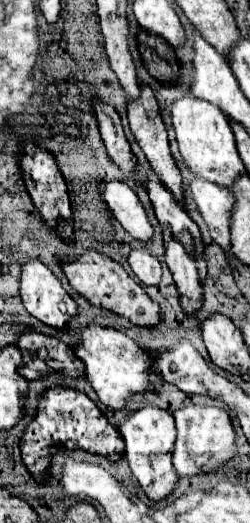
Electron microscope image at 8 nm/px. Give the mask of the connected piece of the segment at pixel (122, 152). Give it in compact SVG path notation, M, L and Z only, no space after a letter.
M95 101L95 113L97 113L99 131L101 131L103 143L107 147L109 159L125 175L131 175L135 171L137 157L131 153L131 147L129 147L129 143L127 143L127 139L123 135L123 127L121 127L121 119L119 119L117 111L113 107L109 107L107 103Z

